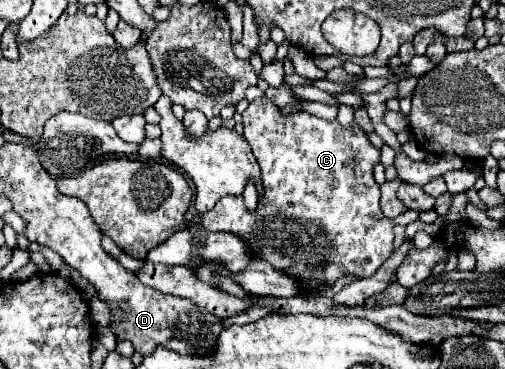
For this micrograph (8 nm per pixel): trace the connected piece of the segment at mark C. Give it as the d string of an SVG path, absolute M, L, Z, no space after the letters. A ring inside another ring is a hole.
M268 98L250 102L242 112L242 124L244 138L262 168L264 200L258 204L256 212L248 212L242 196L222 198L204 214L204 228L208 232L236 232L246 236L246 240L256 246L260 256L272 266L288 274L296 274L312 288L320 286L320 282L334 282L340 274L360 274L360 278L372 276L392 254L392 230L400 220L386 218L380 210L380 184L372 176L374 164L380 162L380 150L368 142L366 132L356 124L342 128L336 120L326 122L308 112L282 114Z

